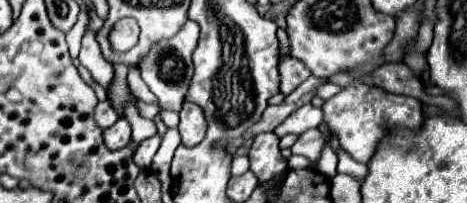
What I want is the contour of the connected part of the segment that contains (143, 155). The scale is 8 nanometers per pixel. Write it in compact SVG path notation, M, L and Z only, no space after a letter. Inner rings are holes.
M153 135L153 137L145 139L145 141L141 141L141 143L137 145L135 153L133 153L135 165L141 167L141 169L149 169L149 167L151 167L151 159L153 159L155 151L159 149L159 145L161 145L161 137L159 137L159 135Z

